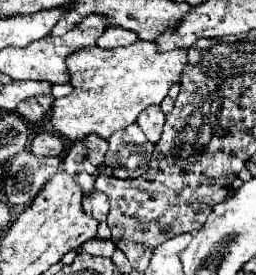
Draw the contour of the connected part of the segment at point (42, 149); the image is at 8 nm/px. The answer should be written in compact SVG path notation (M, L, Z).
M40 132L32 140L30 150L36 156L60 156L64 150L64 138L54 132Z

